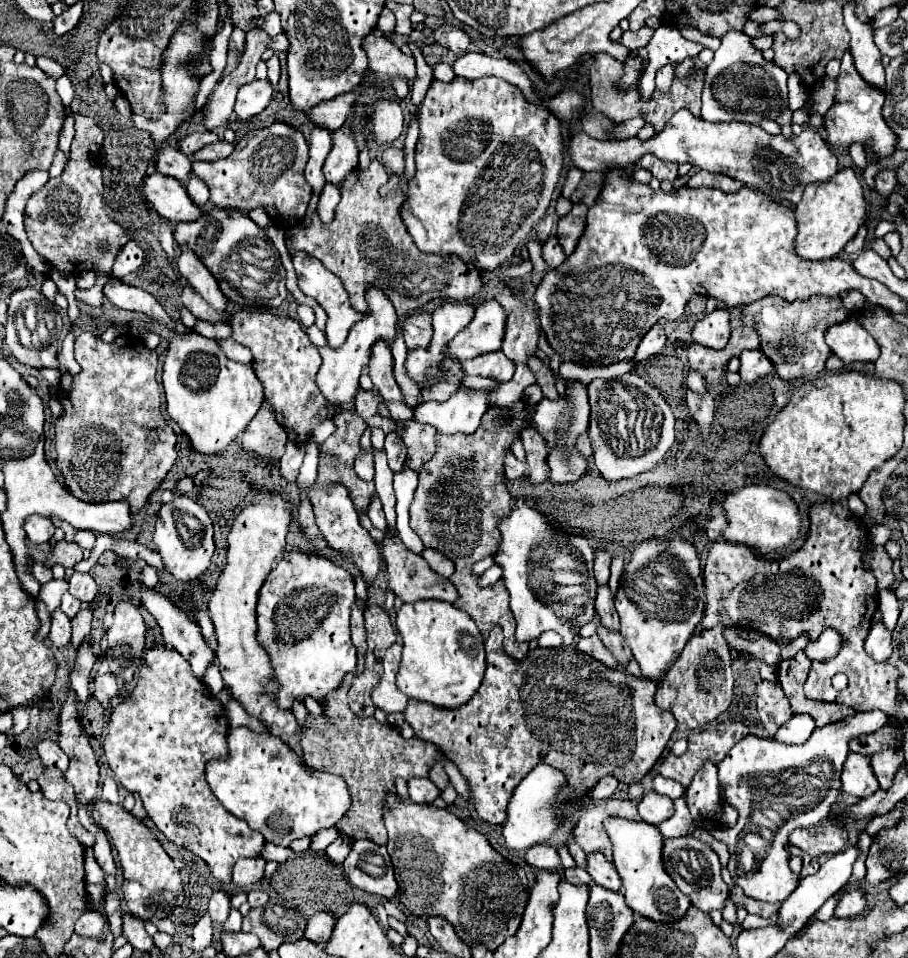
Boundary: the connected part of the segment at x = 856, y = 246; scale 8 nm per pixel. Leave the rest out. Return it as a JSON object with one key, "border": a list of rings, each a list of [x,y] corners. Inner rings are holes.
{"border":[[[863,226],[857,232],[857,236],[845,246],[845,254],[859,254],[859,252],[863,252],[863,248],[865,248],[865,236],[867,236],[867,228]]]}

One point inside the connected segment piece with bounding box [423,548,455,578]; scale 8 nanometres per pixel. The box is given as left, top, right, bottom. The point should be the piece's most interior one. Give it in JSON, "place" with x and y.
{"place":[444,566]}

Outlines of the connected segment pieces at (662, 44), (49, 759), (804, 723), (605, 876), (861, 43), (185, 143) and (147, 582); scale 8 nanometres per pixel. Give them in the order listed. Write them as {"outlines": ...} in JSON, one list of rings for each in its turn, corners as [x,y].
{"outlines":[[[[657,28],[651,42],[647,44],[647,52],[649,52],[649,66],[647,66],[647,74],[641,80],[641,94],[643,94],[643,102],[647,102],[655,90],[655,72],[669,64],[669,62],[677,62],[677,60],[685,60],[685,58],[695,58],[699,52],[703,50],[701,44],[691,42],[687,38],[681,36],[681,32],[677,28]]],[[[43,740],[43,742],[37,746],[37,752],[39,752],[41,762],[43,762],[45,768],[55,766],[55,768],[59,768],[61,772],[67,770],[67,766],[69,766],[67,754],[59,748],[57,742],[53,742],[53,740]]],[[[795,714],[777,730],[775,740],[783,744],[803,744],[815,728],[815,720],[809,714]]],[[[601,852],[587,856],[587,872],[593,876],[595,884],[599,884],[607,890],[619,892],[623,886],[623,882],[619,882],[619,874],[617,874],[615,866],[611,862],[607,862],[607,858]]],[[[855,2],[845,4],[845,26],[851,34],[851,56],[857,72],[877,88],[885,86],[885,70],[881,64],[881,52],[873,42],[873,26],[861,22],[855,16]]],[[[195,132],[195,134],[189,134],[187,138],[183,138],[181,140],[181,152],[183,154],[187,154],[187,156],[191,156],[193,152],[197,152],[199,148],[203,148],[203,146],[207,146],[207,144],[215,144],[215,142],[219,142],[219,138],[217,138],[217,134],[213,134],[213,132]]],[[[146,566],[142,570],[140,574],[140,579],[142,583],[149,588],[154,588],[159,580],[157,571],[150,566]]]]}

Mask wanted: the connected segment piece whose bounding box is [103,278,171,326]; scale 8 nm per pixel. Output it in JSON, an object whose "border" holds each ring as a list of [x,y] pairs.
{"border":[[[111,278],[105,288],[103,288],[103,296],[113,302],[117,308],[125,308],[125,310],[137,310],[147,314],[149,318],[161,320],[163,324],[171,326],[171,318],[167,318],[165,308],[143,288],[135,288],[135,286],[127,286],[117,278]]]}

